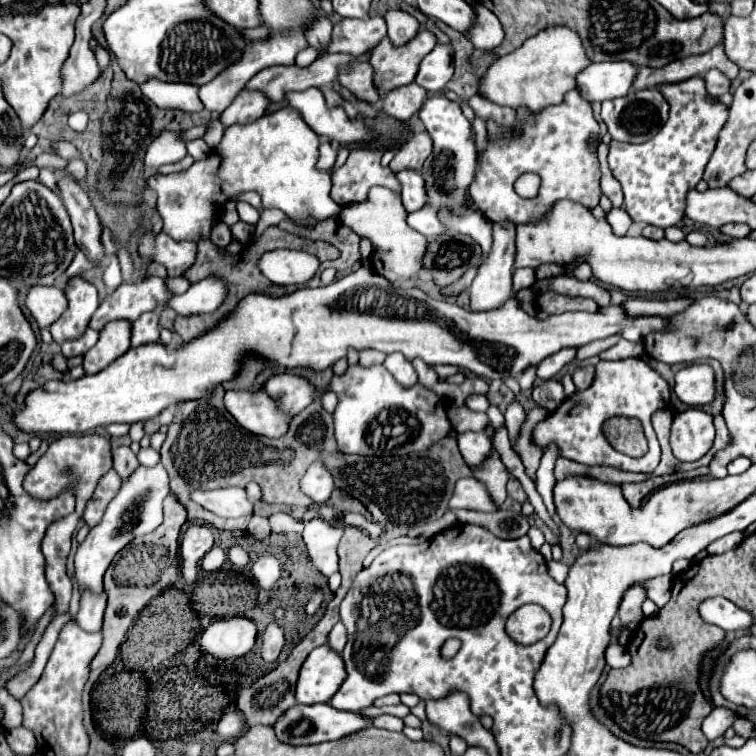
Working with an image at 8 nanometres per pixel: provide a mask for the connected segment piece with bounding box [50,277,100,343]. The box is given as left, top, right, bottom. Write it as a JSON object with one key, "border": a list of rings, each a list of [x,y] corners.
{"border":[[[70,277],[64,285],[64,293],[68,299],[68,309],[60,315],[58,321],[50,325],[50,333],[56,343],[80,337],[86,331],[92,313],[100,305],[96,287],[82,277]]]}

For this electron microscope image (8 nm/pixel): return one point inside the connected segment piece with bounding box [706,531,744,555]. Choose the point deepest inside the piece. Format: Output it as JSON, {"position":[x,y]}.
{"position":[728,542]}

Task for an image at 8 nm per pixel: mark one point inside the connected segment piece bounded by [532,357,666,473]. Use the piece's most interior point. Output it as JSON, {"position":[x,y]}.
{"position":[575,427]}

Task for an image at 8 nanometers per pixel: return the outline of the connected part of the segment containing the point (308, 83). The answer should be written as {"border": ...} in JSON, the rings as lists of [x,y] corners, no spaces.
{"border":[[[328,53],[318,57],[310,67],[276,65],[256,73],[244,89],[262,91],[270,101],[282,101],[290,91],[304,91],[310,87],[324,87],[336,81],[340,65],[348,65],[356,57],[346,53]]]}

